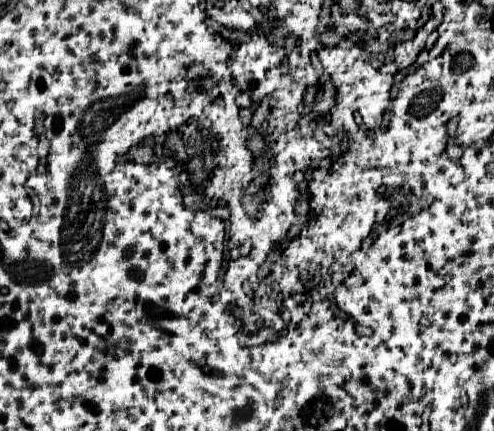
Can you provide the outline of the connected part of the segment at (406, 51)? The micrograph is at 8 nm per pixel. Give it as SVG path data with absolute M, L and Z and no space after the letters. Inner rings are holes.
M431 18L427 23L418 30L415 38L407 42L399 41L391 49L395 55L395 59L389 62L389 75L404 71L413 64L419 53L425 48L428 35L436 29L435 18Z

